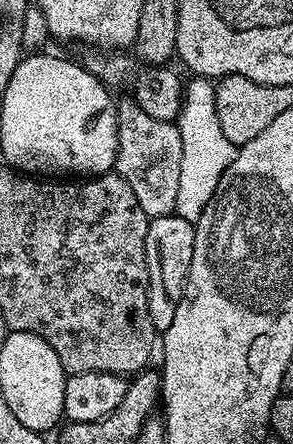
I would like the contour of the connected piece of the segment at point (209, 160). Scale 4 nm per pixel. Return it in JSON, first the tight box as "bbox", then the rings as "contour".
{"bbox":[175,77,235,221],"contour":[[[193,77],[184,84],[181,114],[175,122],[183,137],[183,161],[179,169],[179,194],[175,196],[175,213],[179,217],[196,221],[203,213],[207,201],[215,193],[223,173],[231,165],[235,144],[223,137],[219,113],[215,109],[215,87],[208,78]]]}

